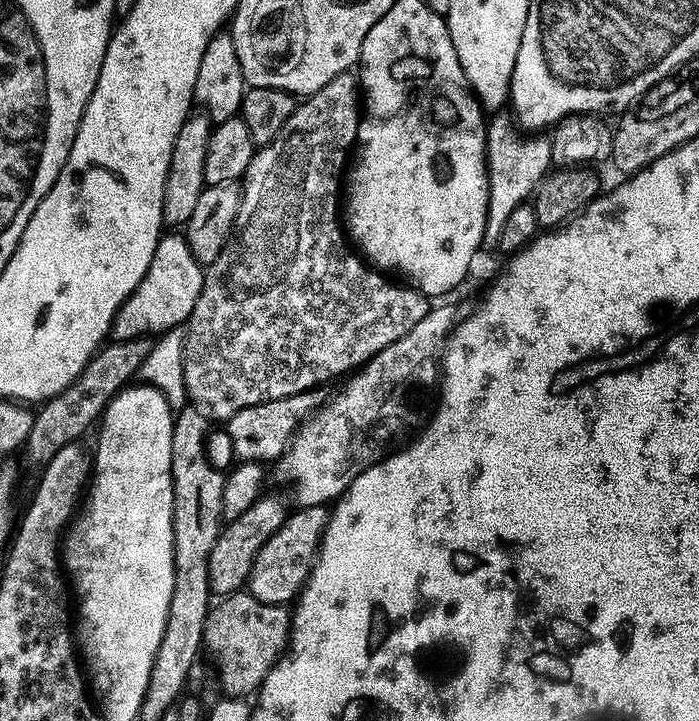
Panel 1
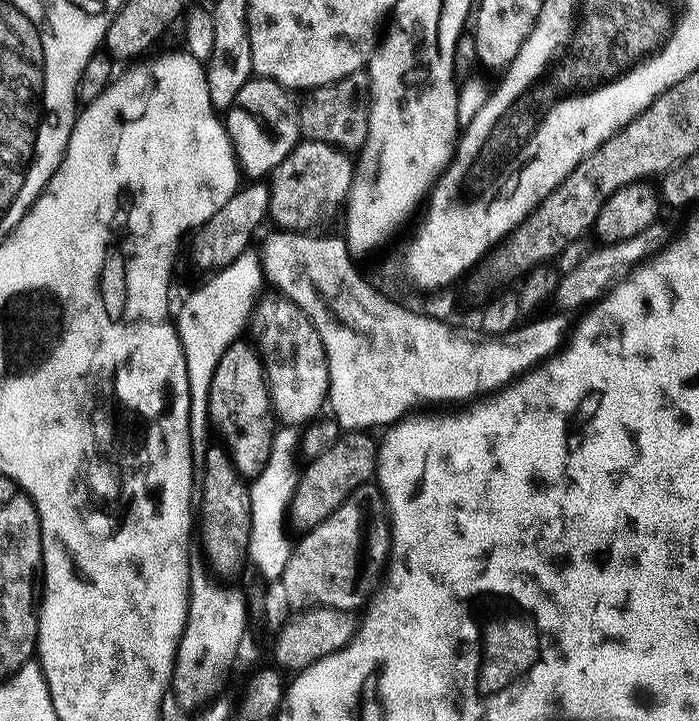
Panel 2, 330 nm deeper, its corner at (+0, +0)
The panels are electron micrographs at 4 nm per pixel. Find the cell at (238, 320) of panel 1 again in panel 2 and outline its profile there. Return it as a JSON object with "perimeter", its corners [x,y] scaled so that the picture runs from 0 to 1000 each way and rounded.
{"perimeter":[[[399,408],[391,412],[391,416],[376,415],[363,433],[363,449],[372,454],[369,487],[378,502],[383,545],[389,551],[389,569],[408,589],[435,591],[454,576],[451,571],[458,564],[465,564],[469,553],[469,492],[464,490],[464,477],[458,473],[454,451],[442,444],[439,436],[418,416],[409,416]]]}

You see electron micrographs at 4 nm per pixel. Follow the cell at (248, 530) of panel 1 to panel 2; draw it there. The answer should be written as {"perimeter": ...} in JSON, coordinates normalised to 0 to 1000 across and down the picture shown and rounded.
{"perimeter":[[[521,596],[499,598],[481,616],[445,634],[441,645],[433,645],[415,706],[415,718],[422,731],[425,727],[429,735],[439,735],[455,730],[501,692],[508,677],[518,675],[526,664],[531,667],[536,662],[541,616],[526,605],[531,603]]]}

